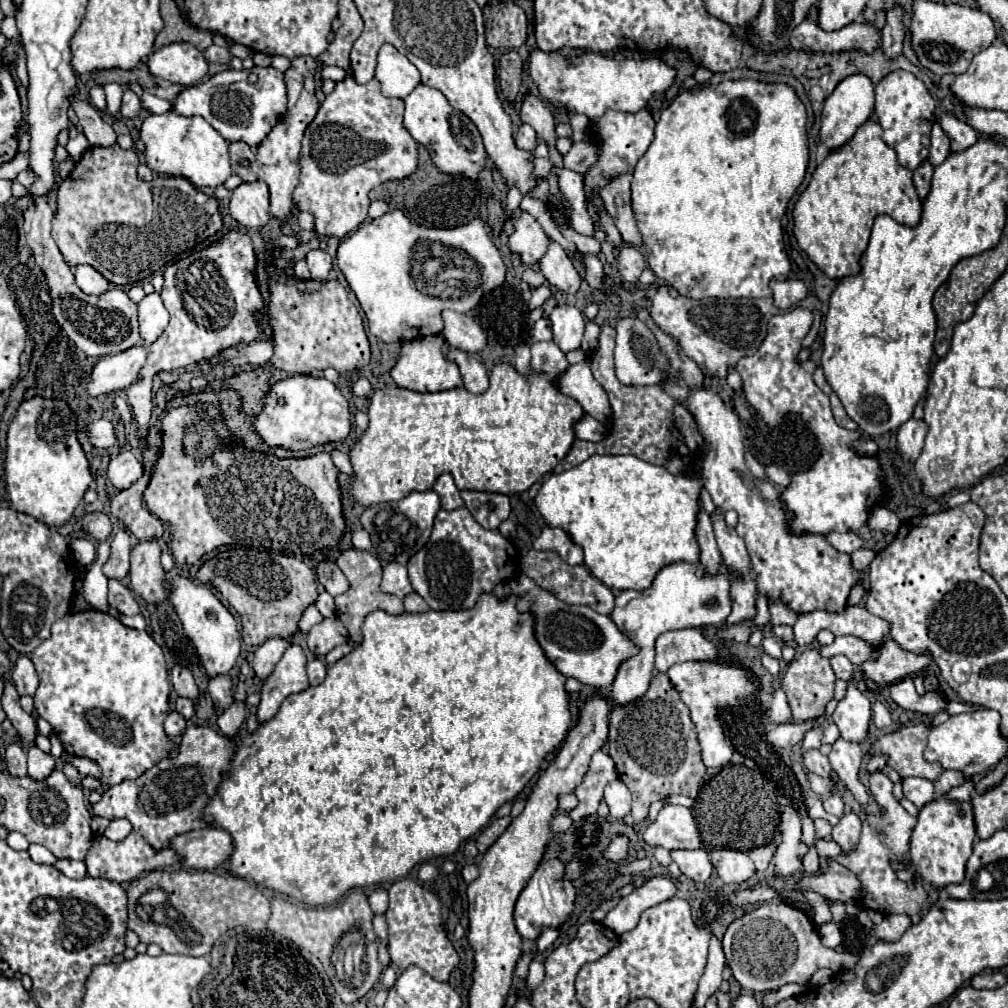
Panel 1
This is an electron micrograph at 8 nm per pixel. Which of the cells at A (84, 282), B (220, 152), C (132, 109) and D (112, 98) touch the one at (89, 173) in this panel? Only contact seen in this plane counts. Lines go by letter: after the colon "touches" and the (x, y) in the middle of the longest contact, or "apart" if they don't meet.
A: touches (96, 270)
B: touches (180, 176)
C: apart
D: apart

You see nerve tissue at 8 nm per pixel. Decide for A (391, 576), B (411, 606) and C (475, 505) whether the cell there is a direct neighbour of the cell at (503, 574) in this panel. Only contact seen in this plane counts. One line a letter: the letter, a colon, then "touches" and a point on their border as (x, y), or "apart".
A: touches (409, 579)
B: touches (422, 598)
C: touches (477, 521)

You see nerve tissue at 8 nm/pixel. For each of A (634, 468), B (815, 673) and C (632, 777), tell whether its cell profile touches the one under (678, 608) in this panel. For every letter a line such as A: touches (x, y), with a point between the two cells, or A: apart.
A: touches (655, 575)
B: apart
C: touches (640, 695)

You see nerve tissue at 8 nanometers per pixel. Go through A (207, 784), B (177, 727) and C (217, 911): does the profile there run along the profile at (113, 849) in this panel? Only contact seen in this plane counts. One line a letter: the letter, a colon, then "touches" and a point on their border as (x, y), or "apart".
A: touches (146, 841)
B: apart
C: touches (151, 870)

